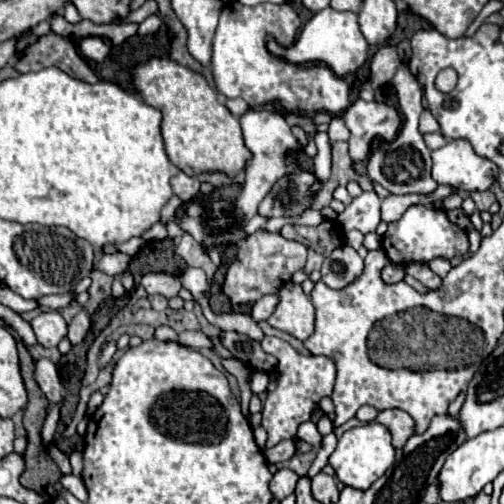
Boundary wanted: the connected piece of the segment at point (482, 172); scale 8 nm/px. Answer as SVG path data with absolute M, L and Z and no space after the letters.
M450 139L444 147L432 151L432 177L438 185L450 185L460 193L486 191L498 177L498 167L484 157L478 157L466 139Z

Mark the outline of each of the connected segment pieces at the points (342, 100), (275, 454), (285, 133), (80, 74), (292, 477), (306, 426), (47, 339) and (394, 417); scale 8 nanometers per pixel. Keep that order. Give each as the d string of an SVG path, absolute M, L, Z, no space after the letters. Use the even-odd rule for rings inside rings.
M234 1L224 5L216 27L212 53L212 75L216 89L228 99L242 97L250 107L278 101L286 113L304 111L312 115L326 111L330 115L342 115L350 107L350 87L344 79L334 75L334 71L326 65L294 65L268 51L266 43L270 39L284 47L292 45L298 29L300 17L288 3L260 3L256 7L246 7Z
M294 439L280 441L276 447L266 449L266 451L264 451L264 455L266 455L266 461L268 461L268 463L286 461L286 459L290 459L290 457L294 457L294 455L296 455L296 441L294 441Z
M248 109L246 113L240 115L240 125L242 125L242 133L244 133L244 143L250 149L252 157L246 161L246 183L244 189L240 193L240 197L236 199L236 217L240 219L240 227L244 227L258 209L258 203L266 197L266 193L272 189L272 185L288 175L298 171L298 163L292 157L286 157L288 151L298 151L298 141L290 131L290 125L286 123L286 119L280 113L272 113L272 111L254 111Z
M56 33L44 35L44 37L38 39L38 43L30 45L26 49L24 57L14 67L20 73L38 71L38 69L46 69L46 67L58 67L74 79L80 79L80 81L86 81L86 83L98 81L98 77L88 67L88 63L80 57L76 47L72 45L72 41L64 39Z
M278 469L278 473L270 481L270 491L272 491L274 499L282 501L290 493L294 493L296 483L298 483L298 475L294 471L290 471L290 469Z
M304 421L300 427L298 427L298 439L314 445L316 449L322 445L322 435L318 433L316 425L312 421Z
M58 311L40 313L30 321L30 325L42 347L56 347L60 339L66 335L66 321Z
M384 409L378 413L376 421L388 427L388 431L392 433L392 445L396 449L404 447L408 437L414 433L414 419L400 409Z

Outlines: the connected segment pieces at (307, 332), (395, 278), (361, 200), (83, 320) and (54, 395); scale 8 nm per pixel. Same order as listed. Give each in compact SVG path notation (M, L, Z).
M288 283L280 289L280 303L268 323L306 341L314 333L314 305L300 285Z
M390 263L390 265L382 271L382 279L384 279L386 283L398 283L398 281L404 279L404 275L406 275L404 267L402 267L402 265L394 265L394 263Z
M364 191L344 209L344 213L338 215L338 223L342 225L344 231L350 229L358 229L360 233L376 231L380 223L380 197L374 191Z
M80 309L76 313L76 317L68 325L68 339L70 339L70 343L78 345L84 339L88 329L90 329L90 315L88 315L86 309Z
M38 359L34 375L36 375L36 383L40 385L40 389L46 395L46 399L52 401L52 403L60 403L64 387L60 383L56 365L50 359Z

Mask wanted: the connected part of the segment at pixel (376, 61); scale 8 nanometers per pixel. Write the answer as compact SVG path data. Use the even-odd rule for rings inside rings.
M382 47L370 63L370 71L372 71L370 81L372 81L372 85L382 87L384 83L388 83L394 77L398 65L400 65L400 57L396 53L396 47Z

